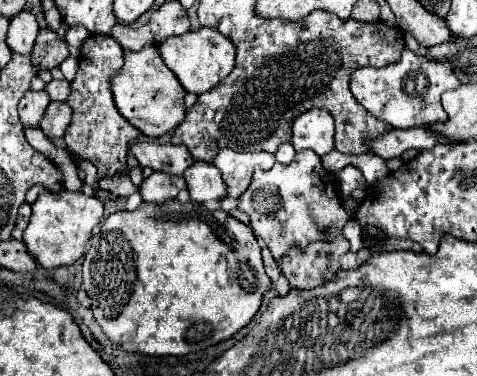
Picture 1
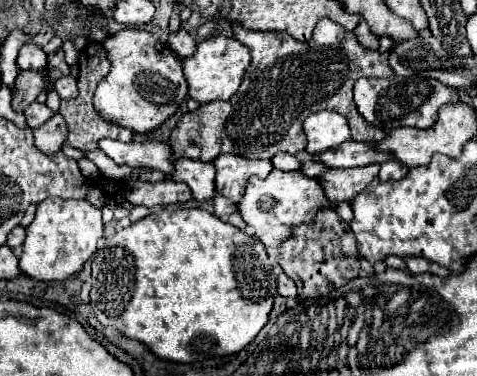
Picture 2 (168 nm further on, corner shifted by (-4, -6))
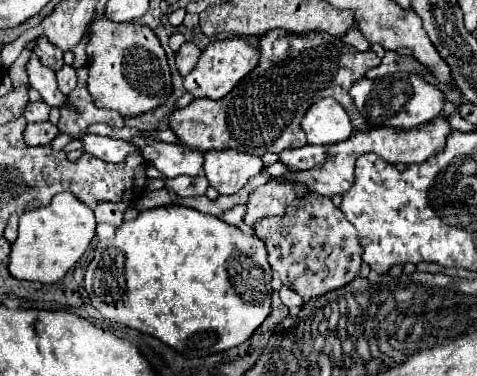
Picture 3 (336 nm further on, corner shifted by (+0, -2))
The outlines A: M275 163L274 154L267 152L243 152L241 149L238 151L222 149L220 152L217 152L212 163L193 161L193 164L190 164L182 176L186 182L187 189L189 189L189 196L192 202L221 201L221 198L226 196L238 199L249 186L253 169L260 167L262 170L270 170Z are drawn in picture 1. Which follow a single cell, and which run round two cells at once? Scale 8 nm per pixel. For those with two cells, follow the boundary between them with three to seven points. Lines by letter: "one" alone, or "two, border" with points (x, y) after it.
A: two, border (212, 162), (224, 181), (226, 195)

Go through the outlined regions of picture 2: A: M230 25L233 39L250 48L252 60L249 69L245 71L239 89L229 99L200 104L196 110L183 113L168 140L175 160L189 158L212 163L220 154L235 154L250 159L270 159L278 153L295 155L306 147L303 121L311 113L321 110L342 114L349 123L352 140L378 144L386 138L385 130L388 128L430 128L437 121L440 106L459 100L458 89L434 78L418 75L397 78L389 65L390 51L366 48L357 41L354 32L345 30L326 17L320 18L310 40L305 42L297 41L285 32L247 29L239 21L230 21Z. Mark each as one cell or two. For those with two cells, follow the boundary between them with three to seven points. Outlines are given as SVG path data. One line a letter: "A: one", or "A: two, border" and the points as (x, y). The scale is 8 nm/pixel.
A: two, border (393, 76), (361, 76), (351, 90), (357, 111), (367, 121), (384, 131)

